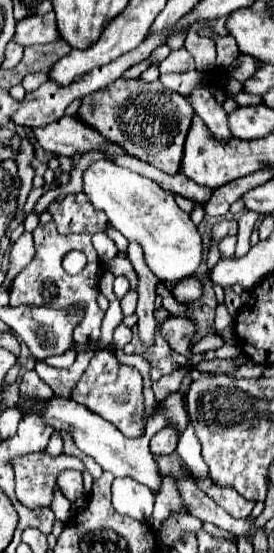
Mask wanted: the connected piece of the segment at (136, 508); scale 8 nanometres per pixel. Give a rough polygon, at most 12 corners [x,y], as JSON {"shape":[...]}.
{"shape":[[129,476],[113,480],[113,508],[145,522],[155,496]]}

